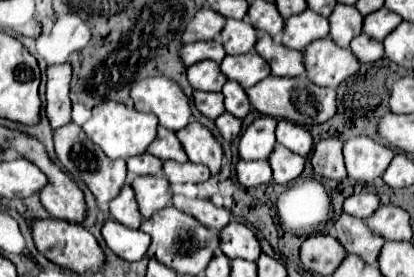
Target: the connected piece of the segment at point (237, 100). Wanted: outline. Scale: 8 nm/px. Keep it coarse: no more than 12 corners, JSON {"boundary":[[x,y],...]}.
{"boundary":[[236,82],[222,88],[226,110],[244,118],[252,104],[246,90]]}

